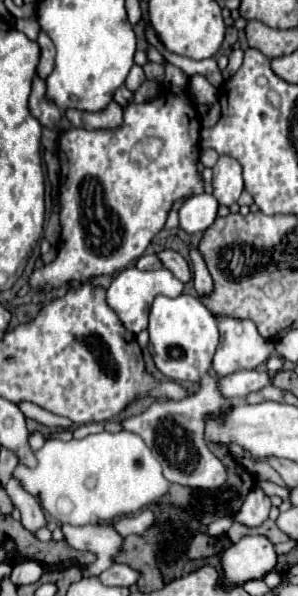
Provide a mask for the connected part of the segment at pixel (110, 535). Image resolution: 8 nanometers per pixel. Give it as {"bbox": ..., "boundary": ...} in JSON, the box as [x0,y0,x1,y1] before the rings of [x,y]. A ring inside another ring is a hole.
{"bbox":[63,524,121,574],"boundary":[[[63,524],[63,534],[67,542],[77,550],[89,550],[97,554],[95,566],[89,566],[91,574],[101,574],[113,564],[113,556],[121,546],[121,536],[115,532],[111,524],[85,524],[85,526],[71,526]]]}

